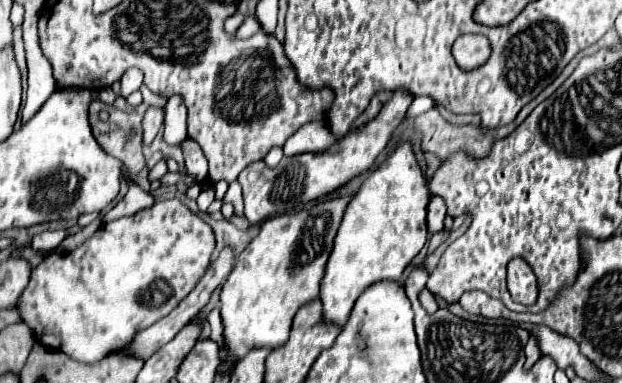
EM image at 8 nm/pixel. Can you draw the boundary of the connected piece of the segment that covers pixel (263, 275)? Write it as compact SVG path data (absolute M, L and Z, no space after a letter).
M350 196L318 202L310 210L266 218L258 236L236 256L234 270L220 292L228 354L242 358L252 348L278 348L288 340L292 318L300 306L320 292L334 236L342 222Z

